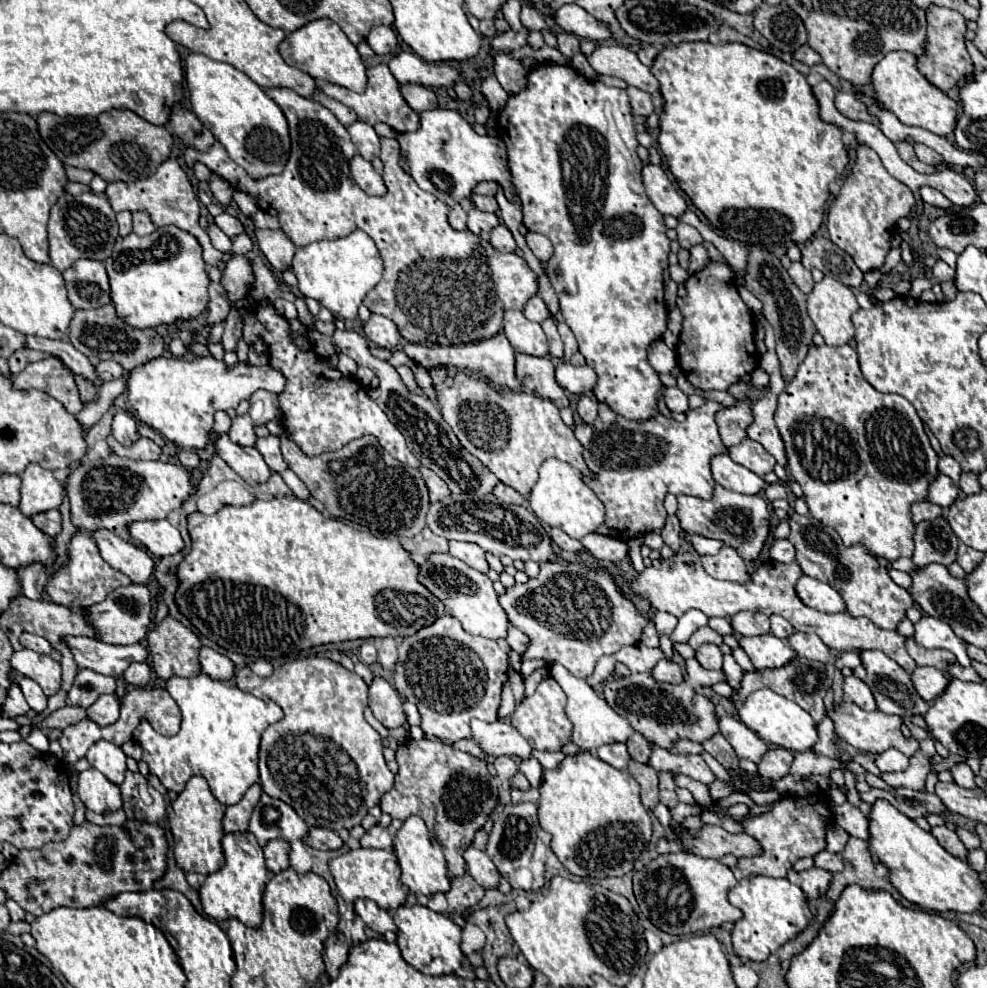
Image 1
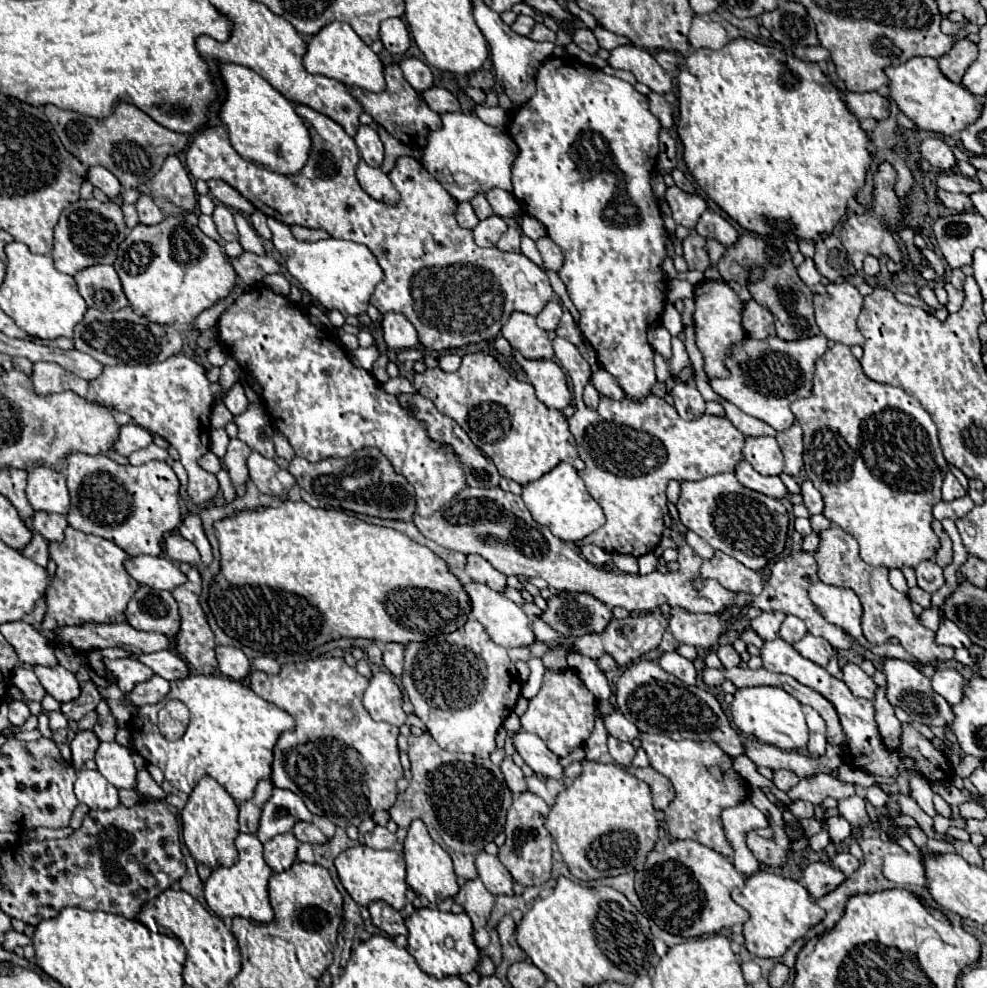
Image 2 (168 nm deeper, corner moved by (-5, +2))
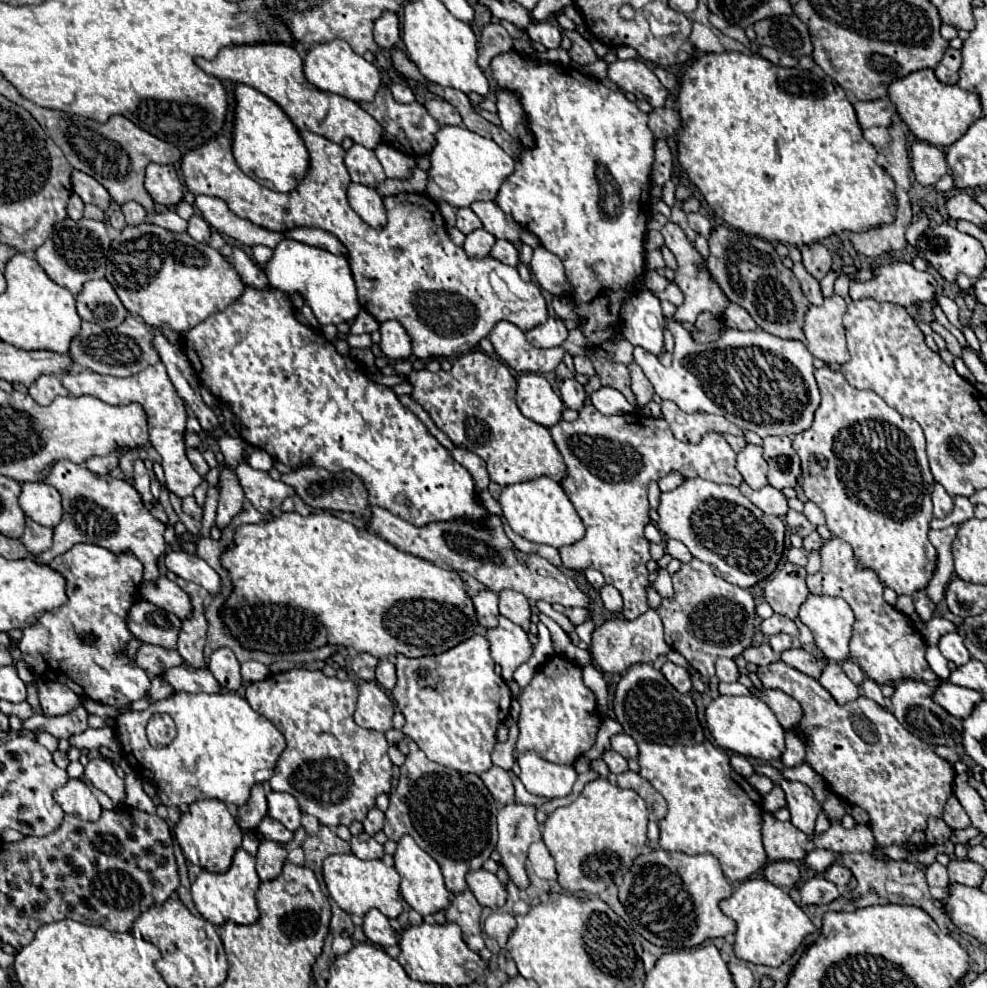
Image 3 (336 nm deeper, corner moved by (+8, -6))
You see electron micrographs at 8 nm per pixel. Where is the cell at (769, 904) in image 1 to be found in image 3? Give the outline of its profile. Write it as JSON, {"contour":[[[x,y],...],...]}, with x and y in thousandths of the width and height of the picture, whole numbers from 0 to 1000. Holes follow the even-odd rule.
{"contour":[[[761,889],[751,893],[739,909],[730,913],[730,921],[735,927],[747,933],[745,943],[745,968],[757,972],[761,976],[775,976],[775,978],[791,978],[814,953],[816,947],[826,943],[824,933],[818,925],[801,911],[785,895],[777,893],[775,889]]]}

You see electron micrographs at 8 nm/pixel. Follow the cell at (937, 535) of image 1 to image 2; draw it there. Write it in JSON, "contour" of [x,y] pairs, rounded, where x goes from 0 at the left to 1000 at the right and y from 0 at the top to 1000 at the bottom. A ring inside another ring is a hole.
{"contour":[[[950,526],[944,528],[944,534],[946,534],[946,538],[948,538],[950,547],[952,547],[952,553],[950,553],[950,557],[948,557],[948,563],[946,563],[944,567],[946,567],[952,575],[956,575],[956,573],[960,573],[960,571],[965,569],[965,547],[963,547],[963,543],[956,538],[956,534],[954,534],[954,530],[952,530]]]}

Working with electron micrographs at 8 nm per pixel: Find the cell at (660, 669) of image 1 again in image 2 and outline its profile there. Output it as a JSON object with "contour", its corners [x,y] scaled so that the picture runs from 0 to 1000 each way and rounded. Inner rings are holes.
{"contour":[[[687,660],[673,662],[669,666],[669,674],[671,674],[671,678],[675,678],[681,684],[689,686],[693,692],[705,692],[705,676],[703,676],[703,672],[697,666],[689,664]]]}

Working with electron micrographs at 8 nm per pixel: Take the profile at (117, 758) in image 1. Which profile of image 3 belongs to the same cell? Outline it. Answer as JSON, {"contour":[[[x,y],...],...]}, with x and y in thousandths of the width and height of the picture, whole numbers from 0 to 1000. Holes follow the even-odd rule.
{"contour":[[[104,767],[90,769],[90,773],[86,775],[86,785],[94,791],[98,800],[106,802],[114,812],[127,812],[127,791],[119,785],[114,773],[106,771]]]}

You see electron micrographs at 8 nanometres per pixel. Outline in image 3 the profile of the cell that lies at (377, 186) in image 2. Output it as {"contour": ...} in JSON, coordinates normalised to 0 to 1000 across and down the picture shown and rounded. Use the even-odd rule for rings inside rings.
{"contour":[[[354,186],[352,200],[356,211],[364,217],[368,225],[372,225],[376,231],[388,231],[392,221],[390,221],[390,209],[388,200],[374,188],[368,186]]]}

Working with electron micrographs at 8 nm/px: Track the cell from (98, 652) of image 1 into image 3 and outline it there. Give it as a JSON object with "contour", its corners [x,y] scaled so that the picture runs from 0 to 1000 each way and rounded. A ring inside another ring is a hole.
{"contour":[[[177,674],[171,676],[165,684],[177,698],[185,700],[210,700],[222,702],[224,692],[210,676],[194,676],[194,674]]]}

